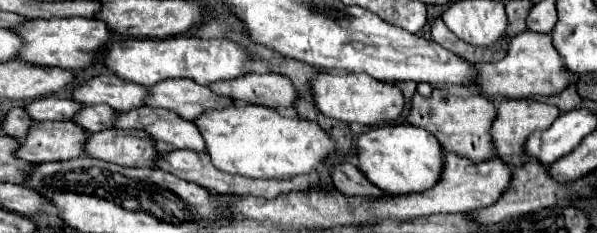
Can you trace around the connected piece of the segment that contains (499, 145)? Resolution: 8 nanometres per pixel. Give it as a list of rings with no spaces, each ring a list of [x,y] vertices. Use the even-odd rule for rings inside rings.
[[[505,99],[497,107],[495,121],[491,125],[491,141],[497,149],[497,155],[503,163],[513,163],[519,165],[523,161],[523,145],[525,139],[537,131],[537,129],[547,129],[555,119],[559,117],[559,109],[555,105],[539,103],[533,99]]]

